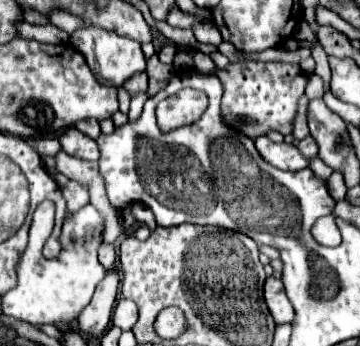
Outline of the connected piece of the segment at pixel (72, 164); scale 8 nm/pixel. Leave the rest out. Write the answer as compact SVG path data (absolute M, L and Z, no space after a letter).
M60 151L56 155L56 167L62 175L66 175L72 181L78 181L82 185L88 187L90 193L90 203L102 213L102 217L106 217L106 235L104 241L106 243L114 243L118 239L118 235L122 233L118 219L116 219L116 211L110 205L108 197L106 197L106 187L104 181L98 173L98 163L94 161L82 161L78 157L70 157L64 151Z

